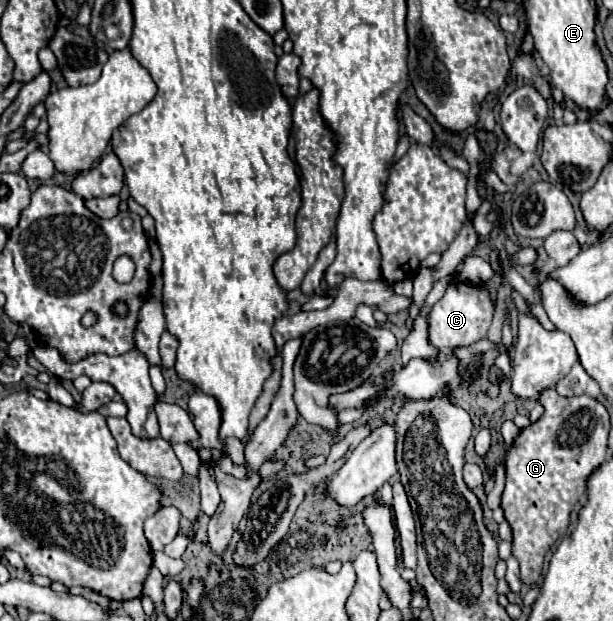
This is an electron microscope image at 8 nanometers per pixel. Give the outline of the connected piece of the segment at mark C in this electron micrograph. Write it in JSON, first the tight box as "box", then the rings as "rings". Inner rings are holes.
{"box":[428,282,494,350],"rings":[[[452,282],[448,284],[444,296],[428,312],[428,340],[438,350],[454,346],[470,346],[486,338],[492,316],[494,316],[494,302],[484,286],[472,286],[470,282]]]}

